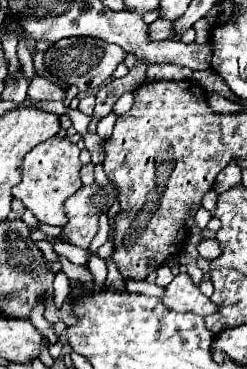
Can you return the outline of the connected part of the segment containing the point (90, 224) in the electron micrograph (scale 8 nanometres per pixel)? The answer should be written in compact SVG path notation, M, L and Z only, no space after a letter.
M81 186L73 196L65 200L67 224L63 226L61 236L69 244L87 250L95 238L99 216L111 208L115 198L115 186Z

